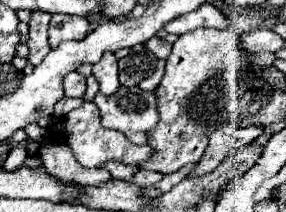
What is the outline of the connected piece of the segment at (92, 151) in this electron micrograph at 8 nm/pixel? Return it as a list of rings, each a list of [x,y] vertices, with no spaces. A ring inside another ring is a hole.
[[[88,101],[82,107],[78,107],[66,115],[66,131],[62,135],[56,135],[54,139],[60,143],[66,143],[74,151],[74,157],[78,159],[78,163],[82,167],[100,167],[108,161],[122,161],[126,165],[138,167],[138,163],[146,161],[152,153],[146,145],[134,145],[122,133],[112,131],[112,129],[104,129],[98,121],[96,105],[88,103]]]

